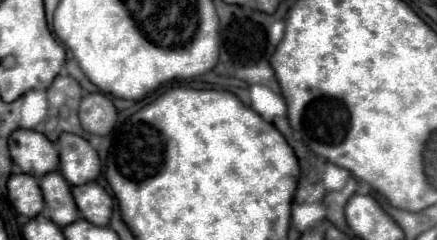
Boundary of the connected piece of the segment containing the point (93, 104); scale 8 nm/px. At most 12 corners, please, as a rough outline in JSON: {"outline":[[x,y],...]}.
{"outline":[[106,94],[82,98],[78,116],[86,132],[104,136],[118,110]]}

